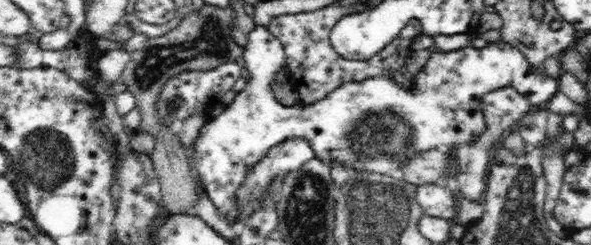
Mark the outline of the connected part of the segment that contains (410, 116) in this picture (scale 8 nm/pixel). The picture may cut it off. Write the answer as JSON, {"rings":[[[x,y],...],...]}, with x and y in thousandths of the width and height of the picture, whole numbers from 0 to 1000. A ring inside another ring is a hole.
{"rings":[[[437,98],[431,118],[420,143],[420,163],[413,184],[413,212],[409,233],[415,241],[416,282],[420,286],[420,335],[413,367],[399,388],[394,416],[384,433],[384,441],[367,478],[354,486],[349,502],[338,522],[337,555],[333,563],[333,584],[330,584],[330,633],[327,633],[327,657],[333,665],[330,698],[343,731],[350,792],[354,808],[360,816],[364,849],[367,853],[367,882],[374,882],[387,922],[403,927],[403,906],[409,894],[409,865],[406,861],[406,829],[403,829],[403,784],[409,771],[413,743],[420,731],[423,702],[426,698],[425,682],[435,673],[448,633],[452,633],[459,600],[479,584],[484,567],[489,563],[516,563],[516,576],[523,580],[523,592],[530,596],[533,612],[535,641],[540,649],[548,649],[557,661],[560,653],[570,653],[570,661],[580,661],[587,669],[591,686],[601,698],[631,698],[633,706],[645,706],[646,714],[663,731],[682,735],[682,702],[679,702],[677,682],[673,678],[682,649],[687,641],[699,641],[712,616],[736,608],[739,592],[746,592],[746,608],[775,608],[783,580],[799,584],[800,567],[814,543],[814,531],[819,527],[819,478],[812,457],[812,420],[814,404],[821,384],[826,384],[829,371],[846,367],[848,355],[868,351],[870,363],[875,363],[876,380],[882,380],[883,396],[888,396],[890,412],[895,412],[897,441],[893,445],[895,465],[907,465],[909,449],[920,449],[929,437],[929,420],[936,420],[936,388],[942,380],[944,355],[948,351],[949,318],[942,306],[929,306],[929,290],[922,290],[922,273],[905,278],[902,261],[895,261],[892,229],[885,224],[873,192],[861,184],[854,171],[838,171],[826,176],[822,192],[807,200],[797,196],[797,188],[787,188],[785,196],[766,204],[761,212],[750,208],[733,208],[729,233],[724,241],[724,253],[707,298],[707,310],[699,318],[699,306],[690,302],[692,318],[692,363],[685,367],[677,343],[668,335],[665,318],[658,310],[628,310],[624,322],[611,327],[609,335],[580,335],[574,355],[569,355],[562,376],[550,396],[550,404],[538,408],[536,420],[523,424],[523,437],[486,437],[479,429],[462,384],[459,367],[459,331],[460,302],[467,290],[477,282],[484,257],[484,233],[477,196],[475,176],[467,163],[467,147],[455,131],[448,106]]]}

